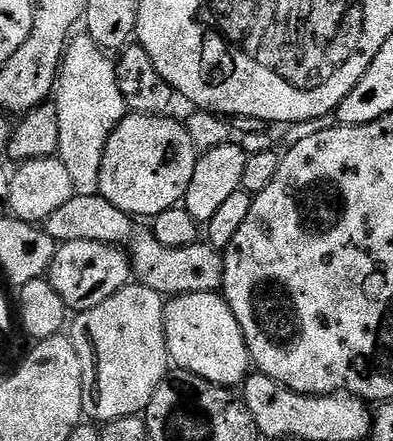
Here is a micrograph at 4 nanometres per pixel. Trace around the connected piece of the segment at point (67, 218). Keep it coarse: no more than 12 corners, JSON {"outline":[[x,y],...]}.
{"outline":[[99,193],[45,219],[59,245],[124,249],[132,278],[163,297],[217,293],[222,252],[167,249]]}

